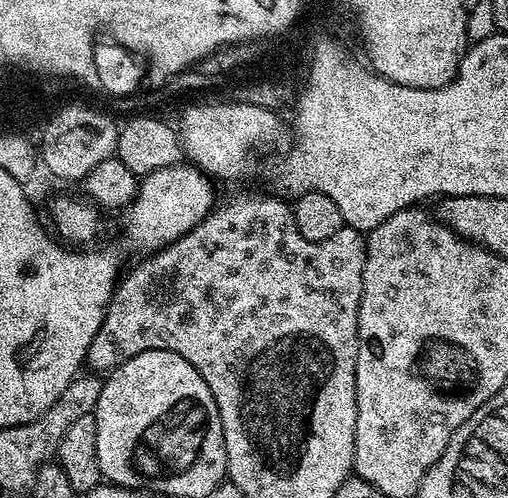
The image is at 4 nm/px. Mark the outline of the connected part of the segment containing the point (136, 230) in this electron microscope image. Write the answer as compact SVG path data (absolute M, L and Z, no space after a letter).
M186 162L142 176L138 195L122 212L123 235L128 245L140 247L143 253L154 253L201 225L217 203L211 185L212 180L207 175Z

